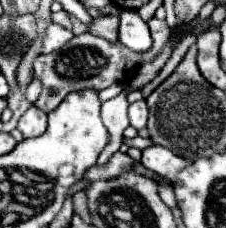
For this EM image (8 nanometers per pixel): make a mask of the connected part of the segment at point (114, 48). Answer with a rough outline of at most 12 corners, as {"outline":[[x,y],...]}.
{"outline":[[151,18],[143,54],[89,32],[41,54],[35,106],[51,112],[71,92],[129,84],[171,36]]}

